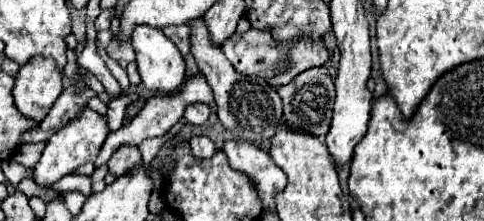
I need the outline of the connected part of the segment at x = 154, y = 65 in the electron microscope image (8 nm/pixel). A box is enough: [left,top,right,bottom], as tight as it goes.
[130,25,184,93]

